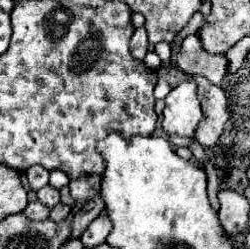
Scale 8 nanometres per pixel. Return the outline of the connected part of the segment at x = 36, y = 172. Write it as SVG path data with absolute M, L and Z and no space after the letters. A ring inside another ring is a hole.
M31 166L31 168L25 172L25 176L27 176L29 188L31 188L33 192L41 190L41 188L47 186L47 182L49 182L49 170L45 170L43 166Z

